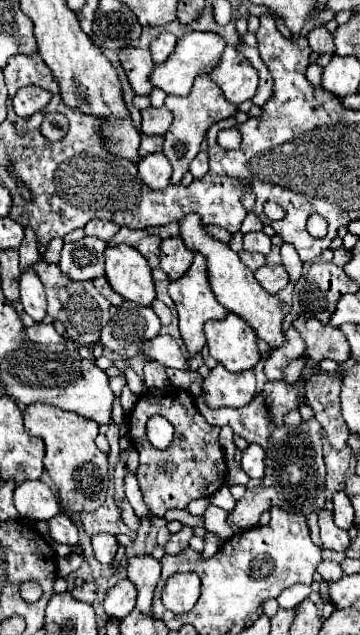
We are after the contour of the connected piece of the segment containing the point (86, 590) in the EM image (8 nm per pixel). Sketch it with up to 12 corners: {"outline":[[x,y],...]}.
{"outline":[[84,582],[70,592],[86,604],[96,600],[96,584]]}

